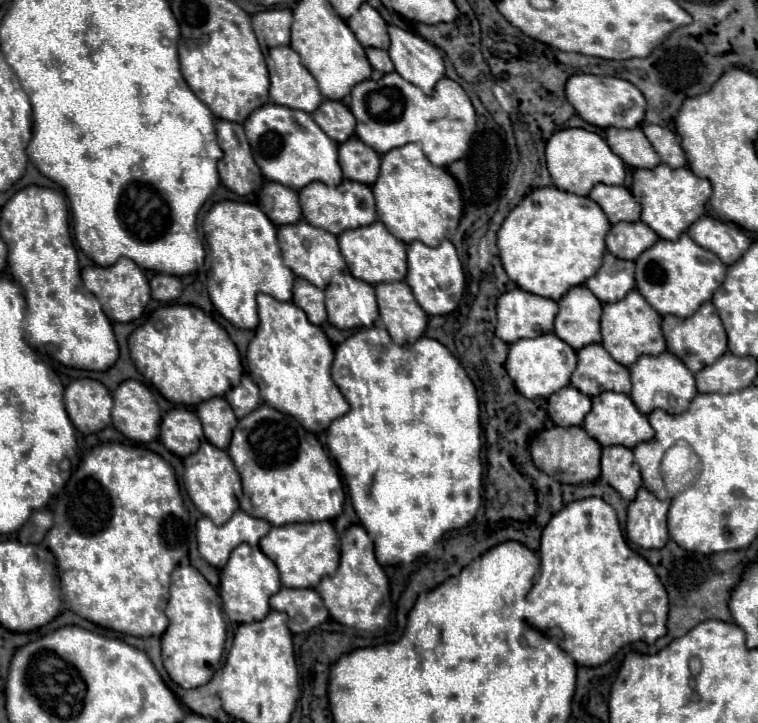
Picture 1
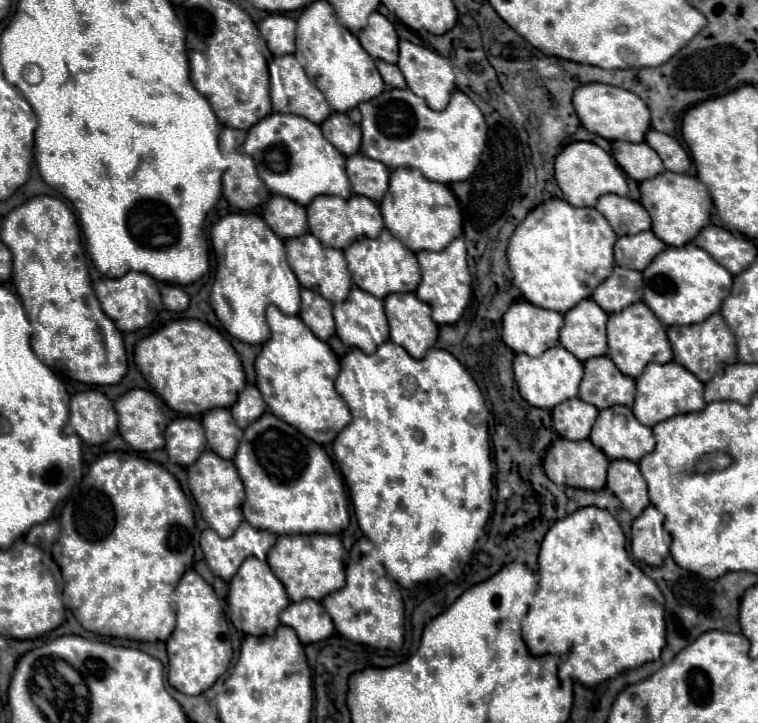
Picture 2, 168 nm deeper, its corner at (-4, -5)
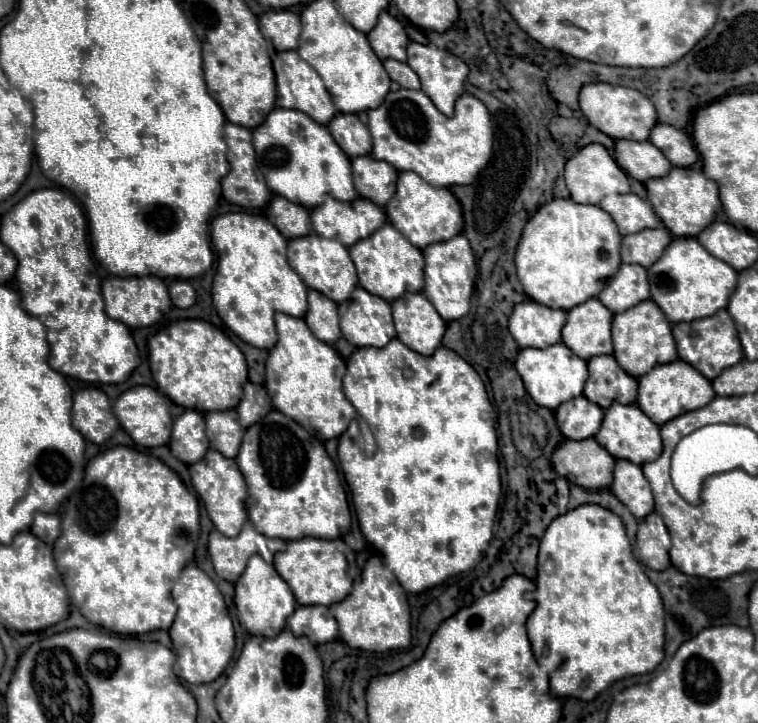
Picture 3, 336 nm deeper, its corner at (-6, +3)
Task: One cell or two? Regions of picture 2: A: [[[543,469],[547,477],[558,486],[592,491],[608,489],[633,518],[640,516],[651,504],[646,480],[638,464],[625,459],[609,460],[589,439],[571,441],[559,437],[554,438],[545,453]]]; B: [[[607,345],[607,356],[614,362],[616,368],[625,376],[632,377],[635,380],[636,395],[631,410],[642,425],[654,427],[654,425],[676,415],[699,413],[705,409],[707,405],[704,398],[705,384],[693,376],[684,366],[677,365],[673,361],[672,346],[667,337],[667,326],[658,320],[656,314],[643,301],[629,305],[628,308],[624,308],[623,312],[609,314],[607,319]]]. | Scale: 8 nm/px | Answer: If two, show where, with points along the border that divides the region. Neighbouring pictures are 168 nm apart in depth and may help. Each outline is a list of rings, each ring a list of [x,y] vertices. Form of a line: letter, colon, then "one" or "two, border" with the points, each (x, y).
A: two, border (610, 460), (606, 471), (605, 488)
B: two, border (672, 360), (664, 363), (651, 362), (634, 379)

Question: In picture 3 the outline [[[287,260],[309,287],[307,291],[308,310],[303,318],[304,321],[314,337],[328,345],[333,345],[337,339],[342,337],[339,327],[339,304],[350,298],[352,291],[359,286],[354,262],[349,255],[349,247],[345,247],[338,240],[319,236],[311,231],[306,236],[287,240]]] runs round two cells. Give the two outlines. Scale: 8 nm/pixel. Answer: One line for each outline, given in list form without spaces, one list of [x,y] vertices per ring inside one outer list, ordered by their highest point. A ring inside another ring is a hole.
[[[313,231],[306,236],[289,239],[287,260],[309,289],[319,291],[337,304],[342,304],[350,298],[352,291],[359,286],[354,262],[349,255],[349,247],[345,247],[338,240],[319,236]]]
[[[315,289],[307,291],[307,304],[304,321],[308,324],[310,332],[319,341],[324,341],[328,345],[333,345],[337,339],[341,338],[339,327],[339,304],[326,297]]]

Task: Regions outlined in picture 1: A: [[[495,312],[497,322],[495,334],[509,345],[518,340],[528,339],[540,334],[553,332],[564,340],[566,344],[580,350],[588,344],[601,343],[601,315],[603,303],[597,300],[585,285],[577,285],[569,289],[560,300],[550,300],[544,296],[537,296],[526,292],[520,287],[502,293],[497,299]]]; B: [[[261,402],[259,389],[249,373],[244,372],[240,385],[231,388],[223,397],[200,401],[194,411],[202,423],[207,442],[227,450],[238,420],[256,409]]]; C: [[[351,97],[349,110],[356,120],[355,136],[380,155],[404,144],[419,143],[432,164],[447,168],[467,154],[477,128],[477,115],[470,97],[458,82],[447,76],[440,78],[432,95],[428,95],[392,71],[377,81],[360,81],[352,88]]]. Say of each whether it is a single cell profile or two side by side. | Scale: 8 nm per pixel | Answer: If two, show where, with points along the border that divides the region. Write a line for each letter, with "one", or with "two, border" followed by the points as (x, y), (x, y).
A: two, border (557, 301), (557, 310), (552, 320), (553, 331)
B: two, border (223, 396), (230, 405), (231, 410), (239, 418)
C: one

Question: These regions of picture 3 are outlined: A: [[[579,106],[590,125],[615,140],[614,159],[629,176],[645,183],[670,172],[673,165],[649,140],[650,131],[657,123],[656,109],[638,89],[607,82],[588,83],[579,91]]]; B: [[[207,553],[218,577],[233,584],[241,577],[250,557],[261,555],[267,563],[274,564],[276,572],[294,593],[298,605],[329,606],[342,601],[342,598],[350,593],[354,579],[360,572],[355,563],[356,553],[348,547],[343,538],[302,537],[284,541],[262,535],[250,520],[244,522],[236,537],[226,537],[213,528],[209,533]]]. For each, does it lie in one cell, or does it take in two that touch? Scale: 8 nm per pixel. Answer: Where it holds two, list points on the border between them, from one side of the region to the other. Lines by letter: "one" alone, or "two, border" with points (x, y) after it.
A: two, border (615, 140), (618, 138), (648, 140)
B: two, border (287, 541), (285, 549), (278, 551), (272, 557), (273, 563)

